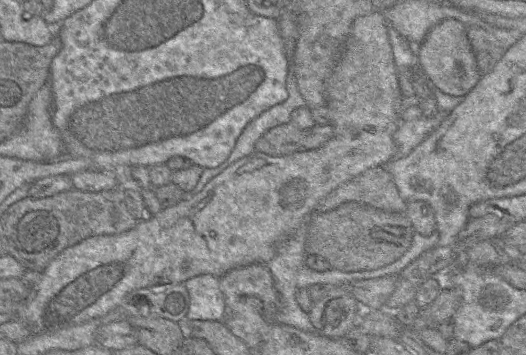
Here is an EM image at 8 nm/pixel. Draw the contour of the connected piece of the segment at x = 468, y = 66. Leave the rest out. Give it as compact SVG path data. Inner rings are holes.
M444 19L427 33L423 42L417 46L417 57L419 68L426 75L426 79L431 81L441 92L457 97L466 96L476 86L481 78L475 54L466 34L466 27L454 19Z

